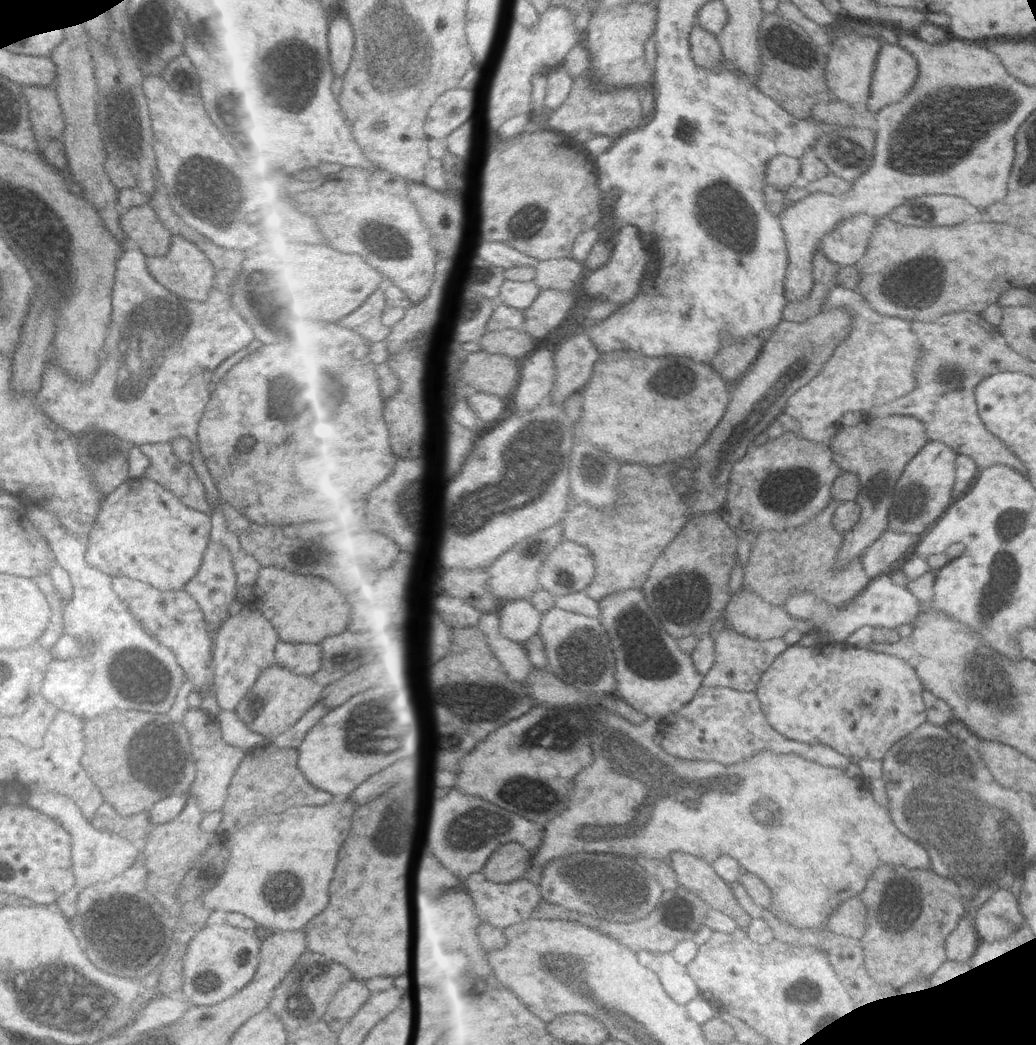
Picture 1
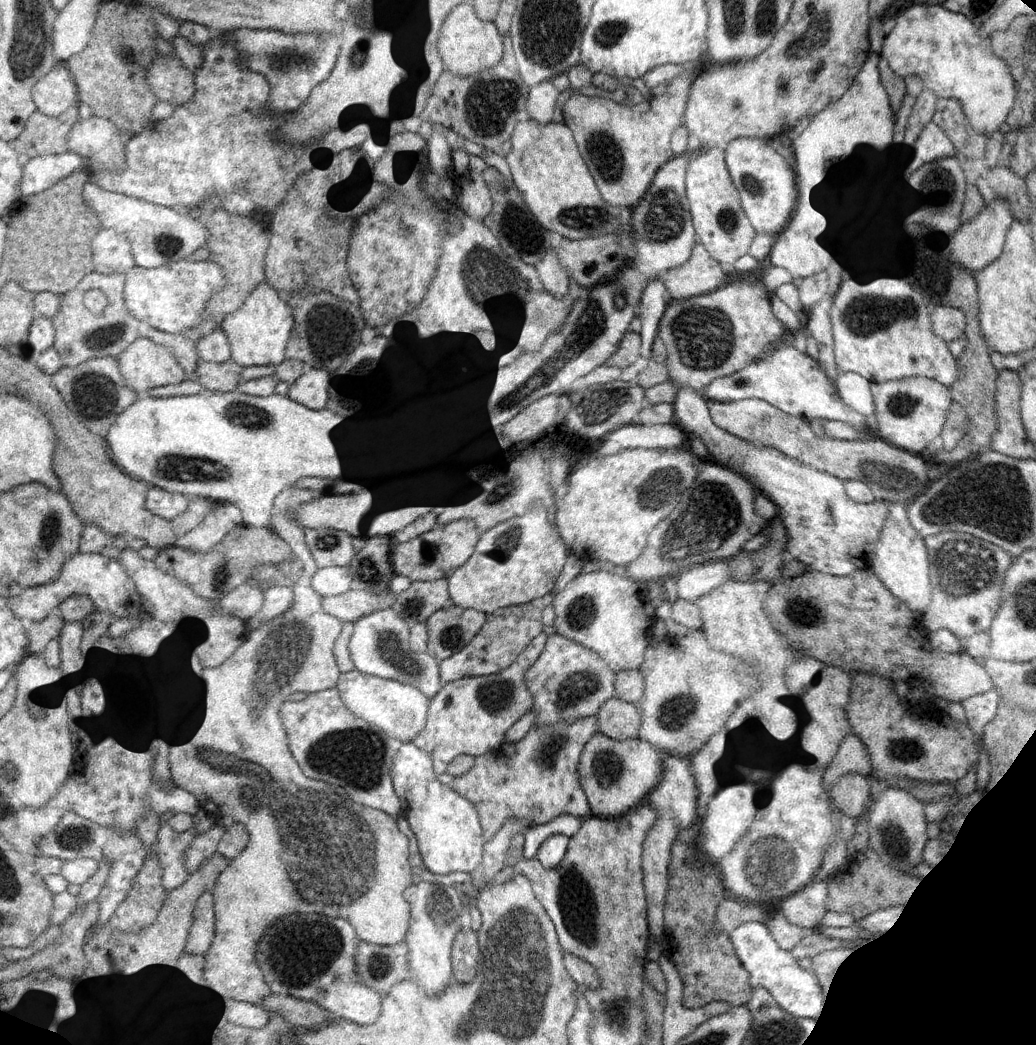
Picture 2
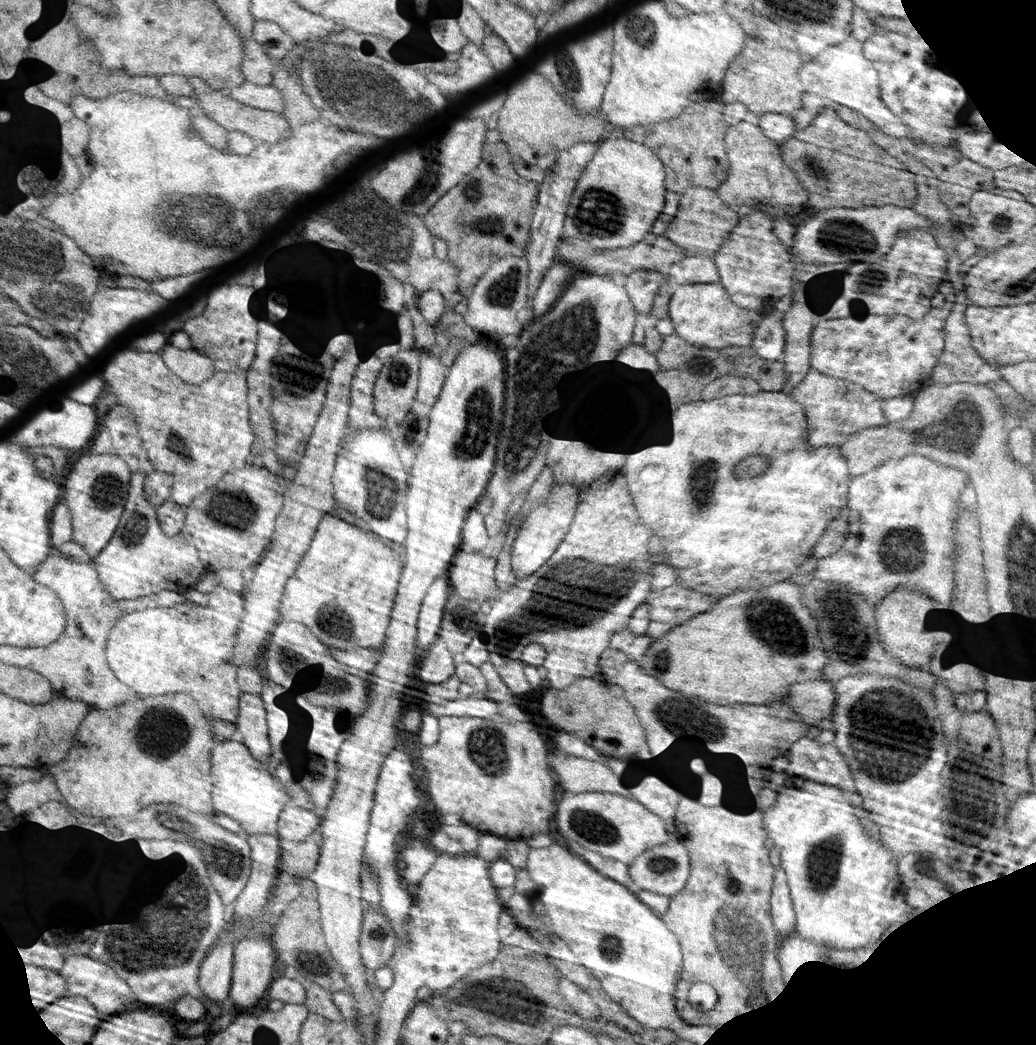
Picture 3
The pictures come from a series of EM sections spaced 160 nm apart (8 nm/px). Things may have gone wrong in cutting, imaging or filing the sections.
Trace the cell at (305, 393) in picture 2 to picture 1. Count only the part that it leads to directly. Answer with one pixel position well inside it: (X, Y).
(373, 549)

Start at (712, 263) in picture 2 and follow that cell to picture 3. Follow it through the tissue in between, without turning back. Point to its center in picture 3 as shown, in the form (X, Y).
(576, 774)

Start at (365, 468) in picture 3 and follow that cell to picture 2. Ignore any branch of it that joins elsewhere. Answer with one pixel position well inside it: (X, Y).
(515, 560)

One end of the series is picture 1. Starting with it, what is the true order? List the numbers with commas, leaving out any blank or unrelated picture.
1, 3, 2

